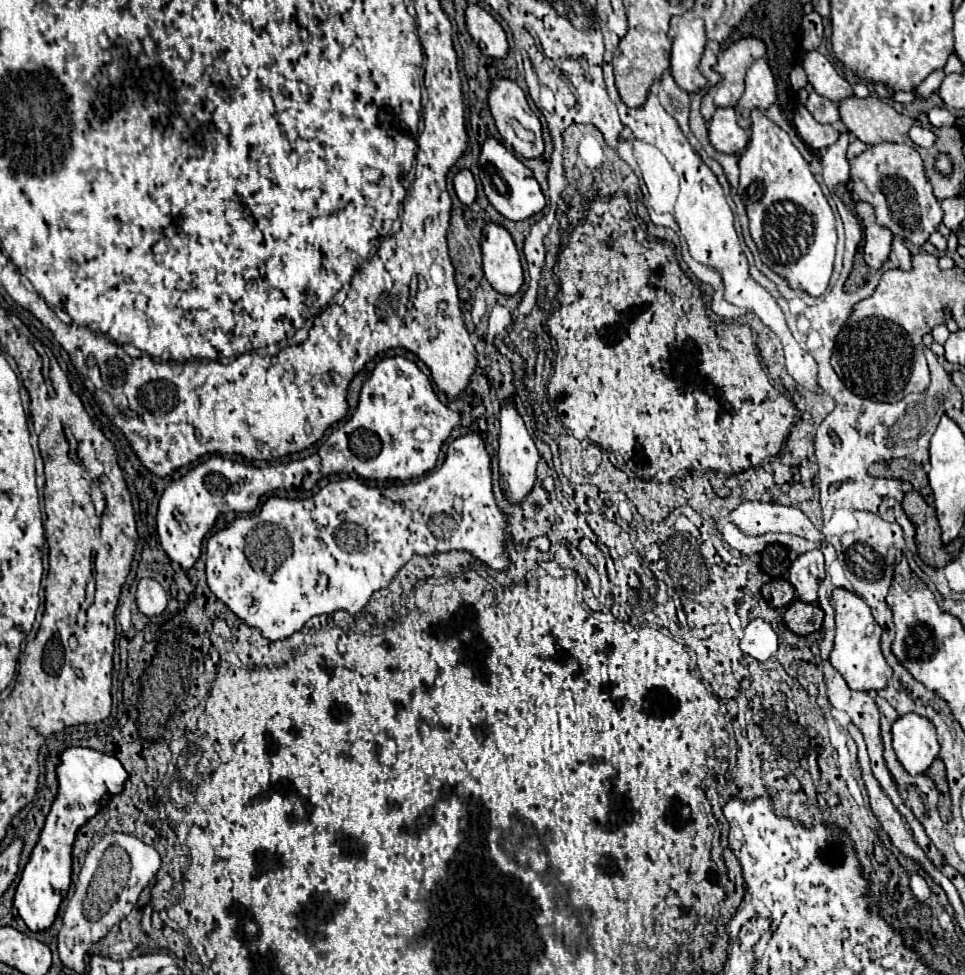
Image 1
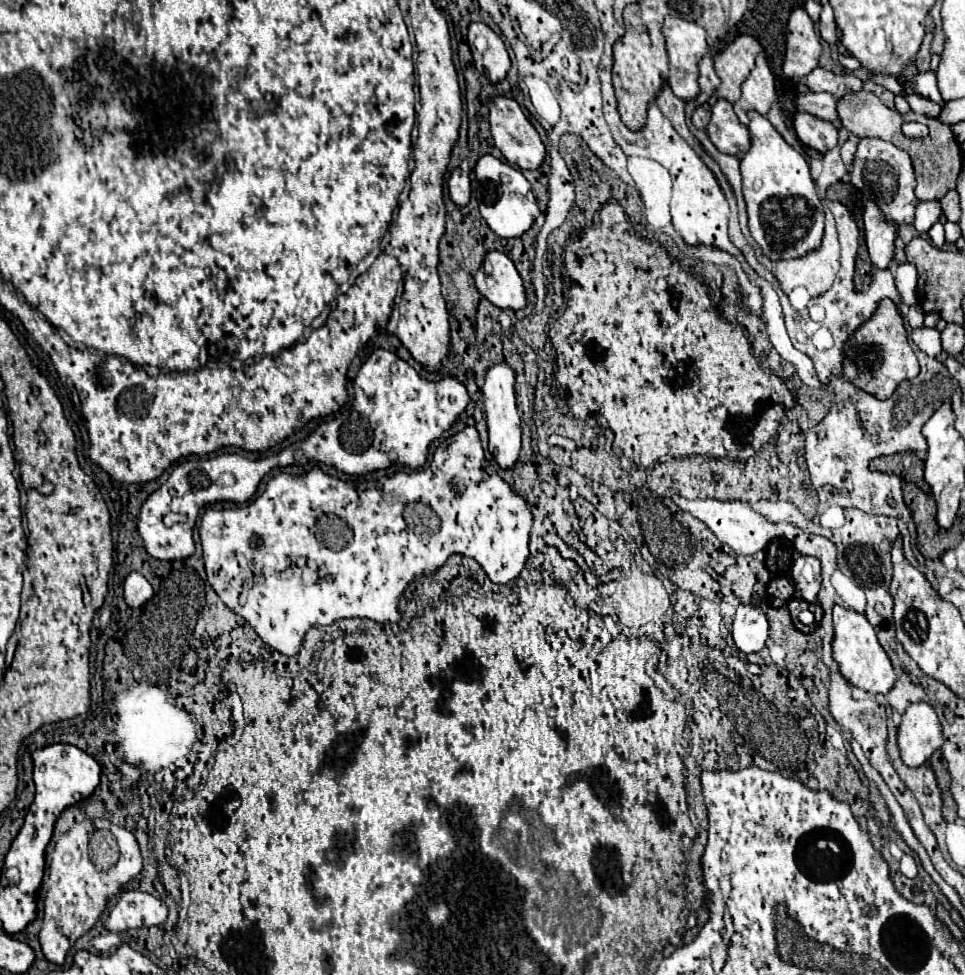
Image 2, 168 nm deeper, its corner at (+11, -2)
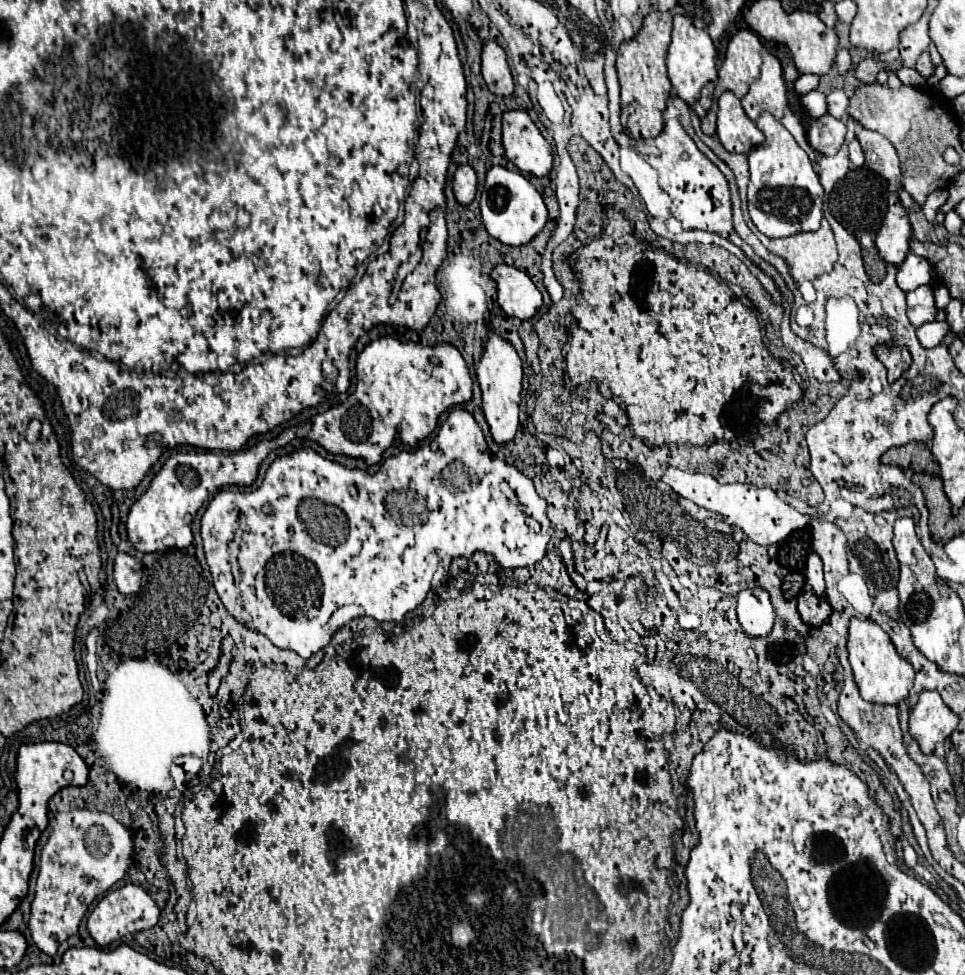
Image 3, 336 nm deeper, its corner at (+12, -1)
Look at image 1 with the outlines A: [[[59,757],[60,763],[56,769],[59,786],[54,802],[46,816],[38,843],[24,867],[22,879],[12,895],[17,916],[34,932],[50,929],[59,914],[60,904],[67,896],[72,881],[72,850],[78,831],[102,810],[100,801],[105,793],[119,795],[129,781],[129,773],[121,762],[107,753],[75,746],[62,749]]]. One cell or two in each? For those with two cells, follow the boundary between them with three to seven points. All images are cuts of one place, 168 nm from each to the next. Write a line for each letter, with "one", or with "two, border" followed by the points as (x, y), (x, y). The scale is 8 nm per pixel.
A: one

